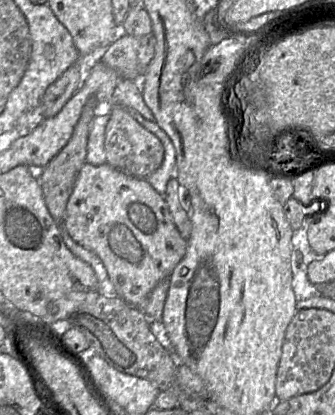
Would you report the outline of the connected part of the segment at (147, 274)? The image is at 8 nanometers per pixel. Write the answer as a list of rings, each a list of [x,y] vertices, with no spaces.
[[[86,162],[82,166],[67,202],[63,226],[74,241],[101,259],[114,285],[115,294],[140,310],[156,285],[170,278],[187,250],[187,239],[177,229],[163,195],[146,178],[131,176],[108,163],[91,165]]]

